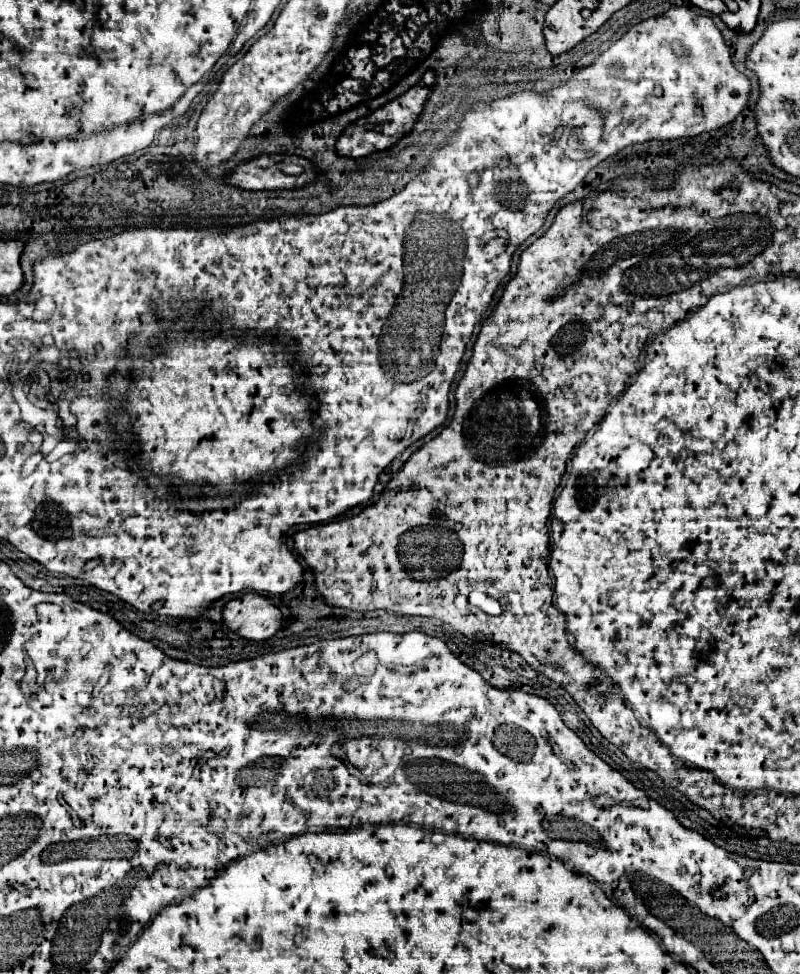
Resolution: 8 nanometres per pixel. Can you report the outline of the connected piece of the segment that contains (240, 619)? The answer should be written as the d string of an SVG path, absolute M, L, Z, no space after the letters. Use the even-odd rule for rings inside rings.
M245 593L227 602L223 620L235 634L253 641L267 640L283 626L279 608L258 593Z

